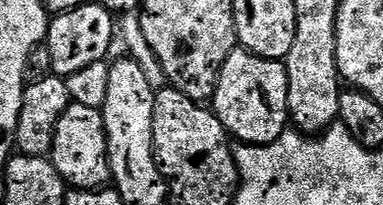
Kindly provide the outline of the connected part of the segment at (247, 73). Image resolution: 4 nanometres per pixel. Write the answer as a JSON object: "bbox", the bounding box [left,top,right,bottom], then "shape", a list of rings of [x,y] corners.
{"bbox":[210,46,290,144],"shape":[[[239,46],[233,48],[226,62],[220,66],[220,78],[216,81],[216,92],[211,98],[210,107],[228,131],[229,137],[235,138],[240,144],[269,144],[279,140],[280,135],[290,128],[287,63],[255,56]]]}

